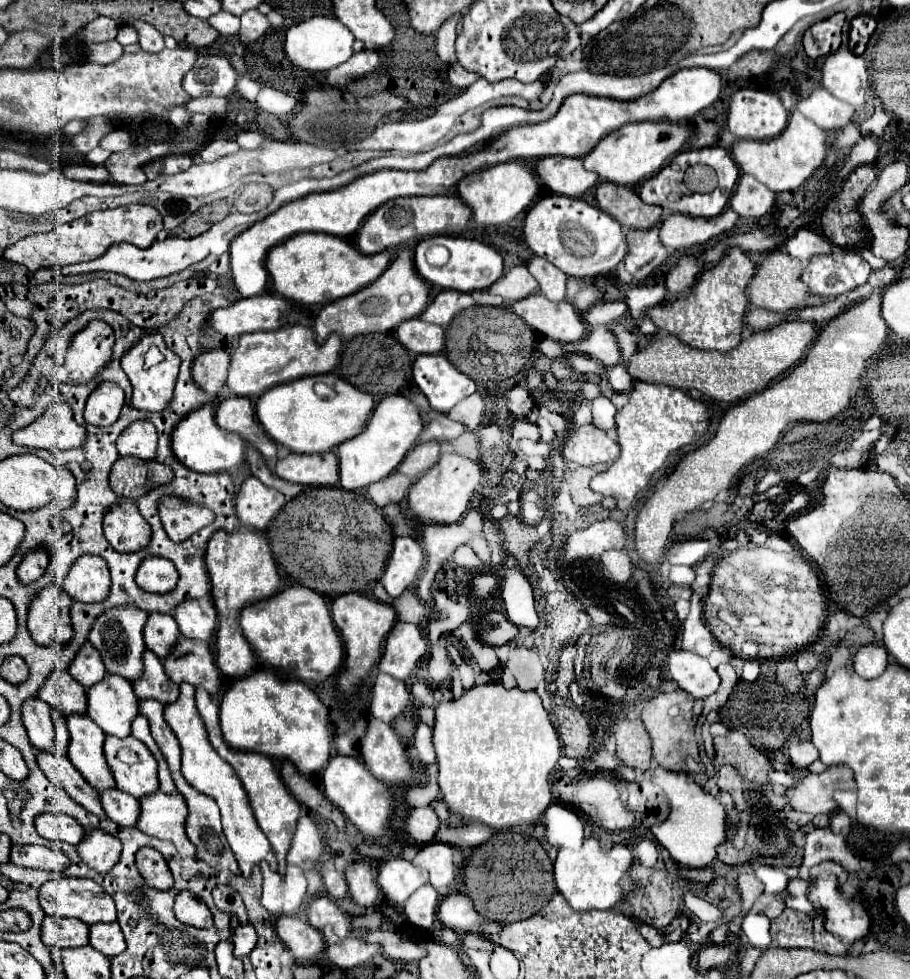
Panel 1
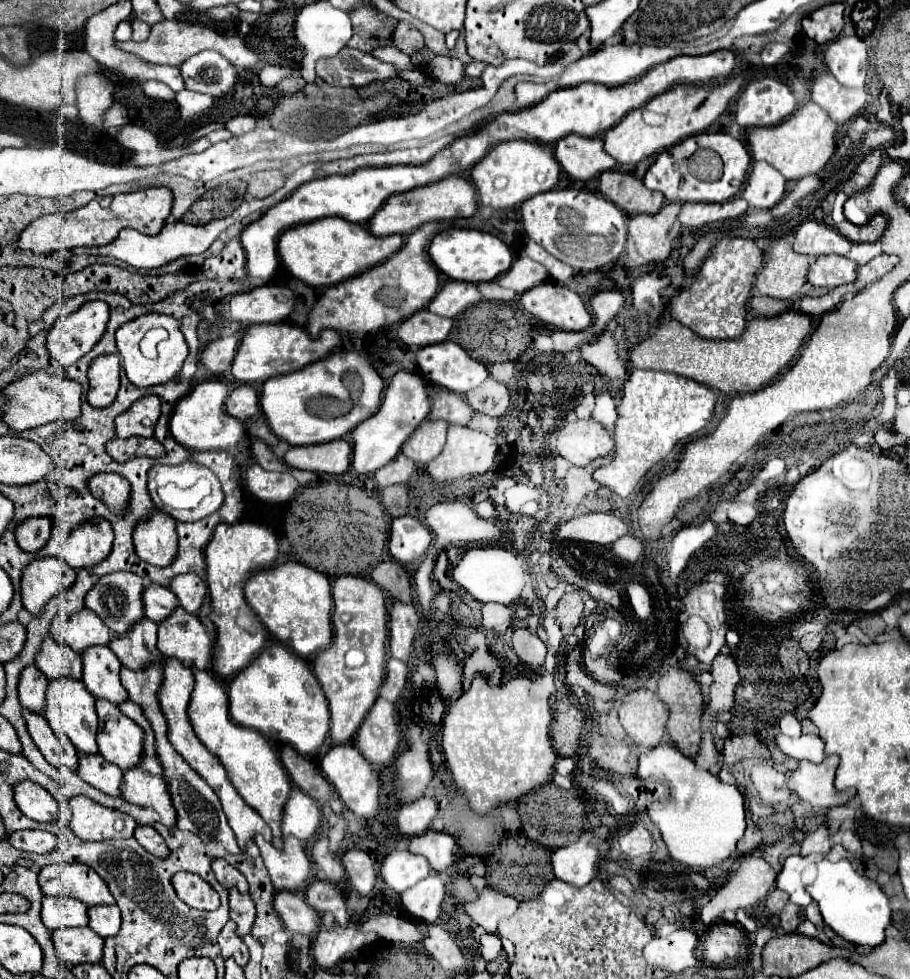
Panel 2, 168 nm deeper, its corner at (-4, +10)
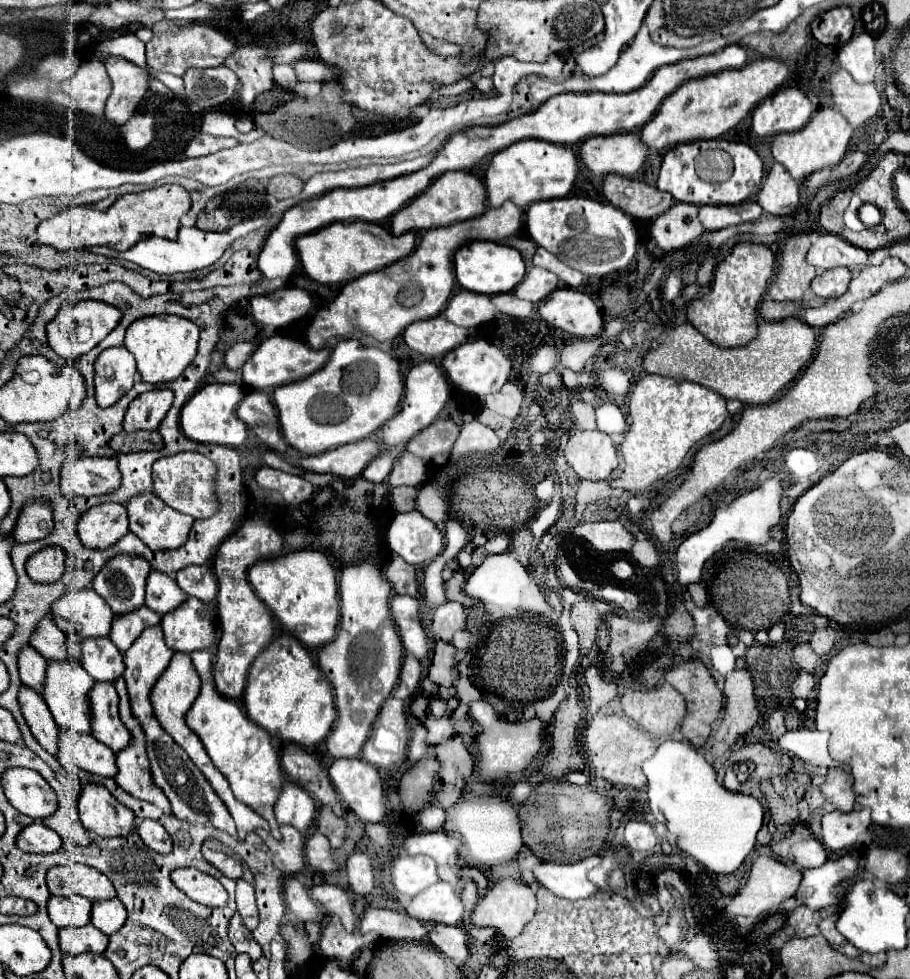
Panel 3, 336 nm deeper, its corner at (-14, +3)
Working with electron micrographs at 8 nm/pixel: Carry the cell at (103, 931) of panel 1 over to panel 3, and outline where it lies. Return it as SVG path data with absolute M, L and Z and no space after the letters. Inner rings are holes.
M118 898L92 904L92 924L106 936L118 932L124 922L126 922L126 908Z

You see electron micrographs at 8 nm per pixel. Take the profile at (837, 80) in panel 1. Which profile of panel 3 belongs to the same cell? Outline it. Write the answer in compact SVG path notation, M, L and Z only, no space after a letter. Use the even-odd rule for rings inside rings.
M862 32L848 40L848 44L844 44L838 52L838 62L844 70L852 74L856 82L872 82L878 66L874 54L874 38Z

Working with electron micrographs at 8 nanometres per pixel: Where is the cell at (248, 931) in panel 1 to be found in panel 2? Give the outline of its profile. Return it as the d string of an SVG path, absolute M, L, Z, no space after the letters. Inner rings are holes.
M230 889L230 919L238 925L240 937L252 931L256 921L256 909L250 895L240 895L238 889Z

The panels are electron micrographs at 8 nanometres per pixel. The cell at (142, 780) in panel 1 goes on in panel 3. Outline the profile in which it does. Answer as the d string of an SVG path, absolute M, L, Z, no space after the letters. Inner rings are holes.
M96 684L88 692L92 706L92 736L110 750L120 752L130 744L128 730L118 716L118 696L112 684Z

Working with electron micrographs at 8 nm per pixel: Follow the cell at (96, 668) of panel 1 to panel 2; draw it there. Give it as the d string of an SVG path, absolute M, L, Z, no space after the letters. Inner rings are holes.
M82 609L72 617L58 613L52 623L52 635L78 655L94 645L110 643L110 629L106 629L106 625L102 625L102 621L90 609Z

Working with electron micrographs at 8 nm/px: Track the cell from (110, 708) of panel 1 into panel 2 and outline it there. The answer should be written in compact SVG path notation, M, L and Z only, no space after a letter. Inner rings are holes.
M90 647L82 653L84 685L94 699L106 699L114 705L128 701L126 689L120 683L122 661L106 647Z

